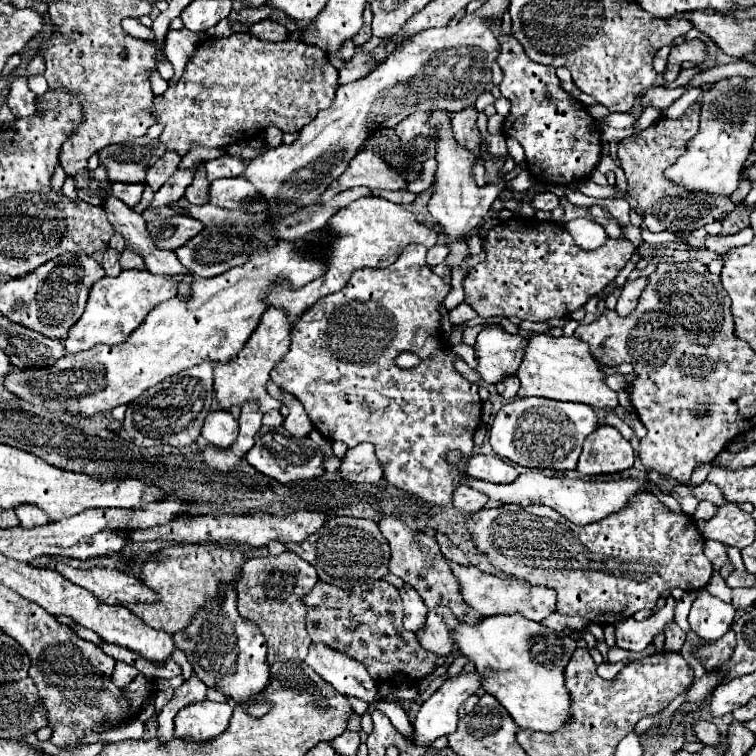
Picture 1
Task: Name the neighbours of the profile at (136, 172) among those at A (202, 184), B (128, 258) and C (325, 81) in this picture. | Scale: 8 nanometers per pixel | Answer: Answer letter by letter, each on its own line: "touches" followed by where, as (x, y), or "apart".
A: apart
B: apart
C: touches (162, 144)

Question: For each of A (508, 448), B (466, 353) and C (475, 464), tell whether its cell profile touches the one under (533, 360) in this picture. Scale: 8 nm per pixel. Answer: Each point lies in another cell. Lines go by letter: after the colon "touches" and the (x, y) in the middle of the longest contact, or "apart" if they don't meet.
A: touches (556, 399)
B: apart
C: apart

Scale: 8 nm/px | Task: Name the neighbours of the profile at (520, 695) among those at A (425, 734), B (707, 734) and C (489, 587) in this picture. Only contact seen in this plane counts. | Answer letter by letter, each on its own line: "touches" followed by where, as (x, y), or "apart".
A: touches (481, 679)
B: apart
C: touches (511, 613)

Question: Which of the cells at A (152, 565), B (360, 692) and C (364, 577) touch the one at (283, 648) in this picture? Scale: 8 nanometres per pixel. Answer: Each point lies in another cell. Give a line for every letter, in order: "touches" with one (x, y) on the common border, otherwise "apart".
A: touches (240, 570)
B: touches (307, 651)
C: touches (306, 561)

